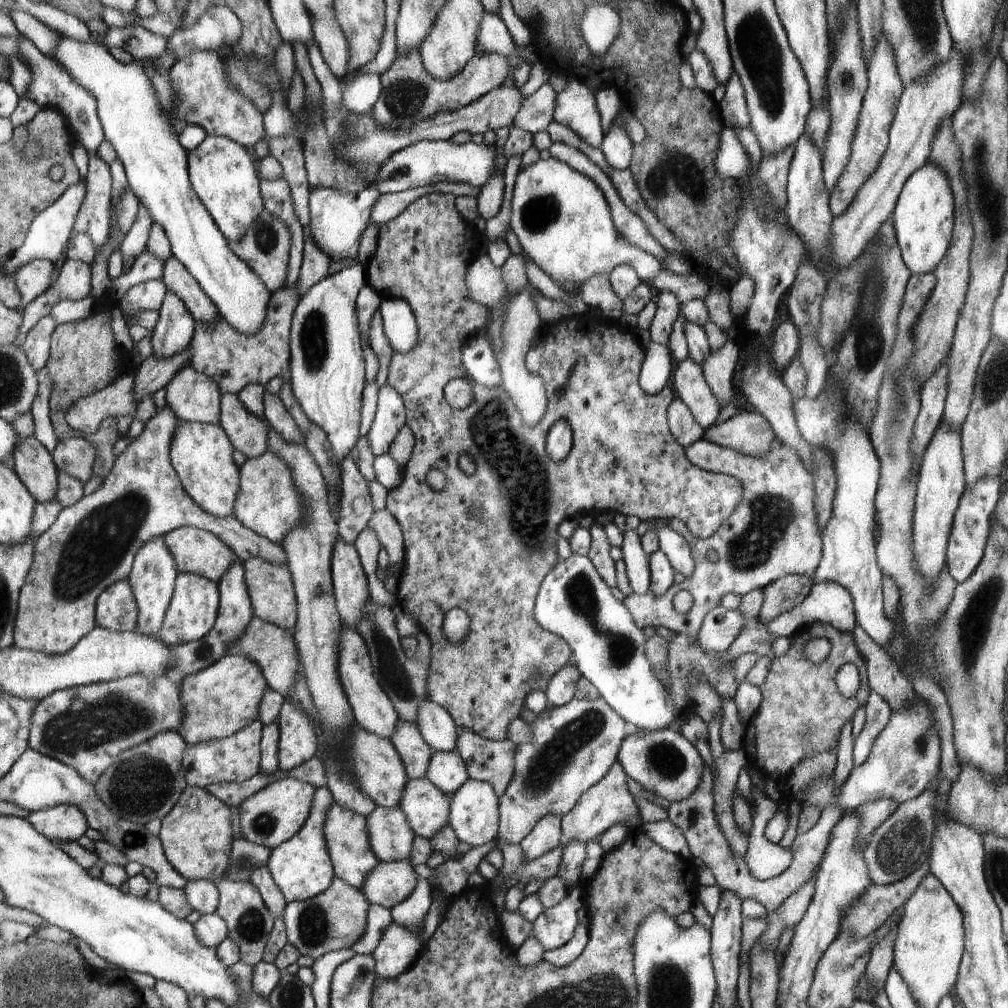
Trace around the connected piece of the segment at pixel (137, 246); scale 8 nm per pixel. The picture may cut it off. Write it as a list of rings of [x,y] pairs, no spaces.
[[[139,204],[136,220],[130,228],[130,232],[126,234],[126,238],[120,244],[120,254],[123,260],[123,272],[127,273],[133,265],[134,258],[138,258],[144,250],[146,250],[146,242],[150,236],[150,228],[152,228],[152,218],[148,214],[148,210],[144,208],[144,204]]]

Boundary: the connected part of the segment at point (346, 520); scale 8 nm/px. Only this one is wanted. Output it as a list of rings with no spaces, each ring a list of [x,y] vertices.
[[[349,456],[342,460],[339,472],[342,494],[336,526],[340,538],[353,545],[356,536],[366,528],[375,511],[369,493],[370,483],[362,477],[354,460]]]

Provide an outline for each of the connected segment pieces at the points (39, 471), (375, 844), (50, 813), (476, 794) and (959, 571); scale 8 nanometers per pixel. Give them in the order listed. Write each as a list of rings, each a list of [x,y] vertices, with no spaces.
[[[22,434],[18,438],[10,467],[36,502],[48,504],[50,500],[57,500],[58,472],[51,460],[51,453],[36,437]]]
[[[376,807],[366,819],[370,850],[380,862],[393,863],[410,858],[415,834],[398,807]]]
[[[54,805],[38,812],[31,812],[25,818],[36,832],[53,842],[76,841],[86,834],[88,823],[76,806]]]
[[[470,777],[450,800],[450,824],[456,838],[470,846],[490,844],[491,840],[497,839],[499,832],[500,810],[498,810],[498,796],[490,784]]]
[[[998,476],[980,480],[972,488],[966,486],[962,492],[962,498],[954,512],[954,522],[952,522],[952,530],[948,534],[948,546],[946,546],[946,568],[956,584],[966,582],[974,574],[974,570],[984,556],[990,532],[990,514],[1000,500],[1000,492],[1001,480]]]

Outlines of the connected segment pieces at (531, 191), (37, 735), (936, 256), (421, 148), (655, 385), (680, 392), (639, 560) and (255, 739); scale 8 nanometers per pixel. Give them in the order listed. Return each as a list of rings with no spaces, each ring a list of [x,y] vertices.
[[[552,156],[547,159],[540,158],[535,163],[518,170],[510,206],[512,206],[510,229],[518,238],[522,250],[556,284],[574,282],[582,285],[592,276],[609,275],[618,264],[630,264],[637,272],[640,282],[651,287],[650,280],[656,276],[656,272],[660,272],[661,266],[654,256],[630,244],[615,229],[608,202],[597,184]]]
[[[142,674],[128,675],[122,678],[65,688],[53,692],[50,696],[43,698],[34,712],[32,712],[32,726],[30,726],[28,748],[50,756],[74,770],[90,784],[95,785],[98,777],[106,772],[106,768],[112,764],[113,759],[128,748],[138,746],[154,734],[160,732],[177,732],[182,726],[182,700],[180,700],[180,684],[177,678],[171,675],[158,676],[158,678],[146,678]]]
[[[927,160],[920,170],[916,170],[904,184],[890,220],[902,262],[912,276],[933,273],[946,254],[954,224],[953,200],[950,182],[944,170],[940,170],[930,160]]]
[[[449,140],[420,141],[404,147],[389,156],[376,173],[376,190],[380,194],[397,193],[413,188],[434,185],[435,183],[460,182],[476,188],[484,188],[498,168],[498,151],[492,146],[470,141],[464,144],[452,144]]]
[[[654,341],[648,342],[638,380],[640,388],[646,394],[656,396],[660,390],[666,388],[672,376],[672,357],[667,346]]]
[[[688,357],[678,362],[676,368],[672,376],[675,396],[686,404],[703,429],[710,428],[716,422],[722,406],[704,380],[701,365]]]
[[[636,531],[625,532],[621,546],[628,582],[637,595],[650,591],[649,556],[644,552],[640,538]]]
[[[257,719],[232,736],[205,740],[187,746],[182,759],[184,778],[190,786],[202,787],[217,782],[244,782],[261,772],[260,736],[263,724]]]

